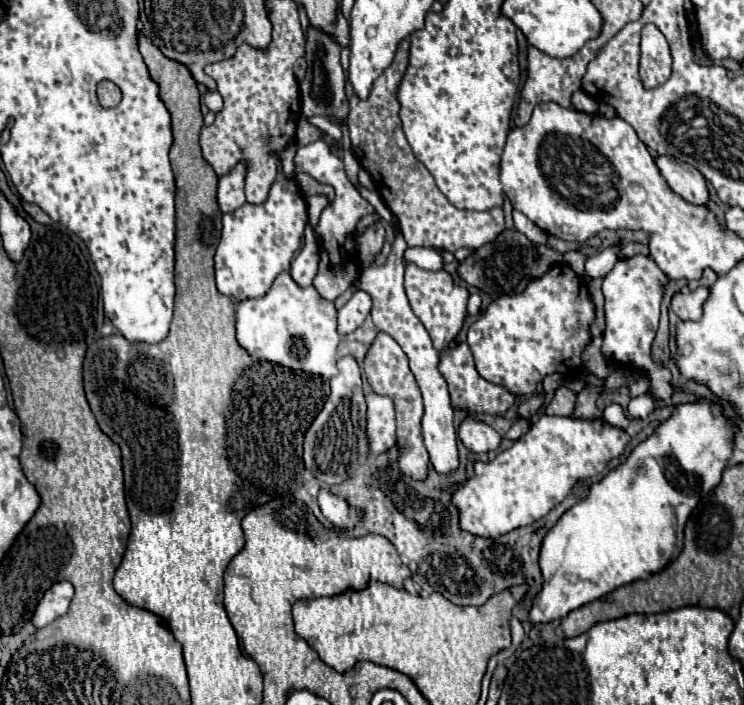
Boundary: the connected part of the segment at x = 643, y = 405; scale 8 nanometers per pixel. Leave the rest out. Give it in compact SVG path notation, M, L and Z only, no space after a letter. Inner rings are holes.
M643 394L643 396L637 396L629 402L627 412L633 418L647 418L653 412L653 408L655 408L655 400L649 394Z

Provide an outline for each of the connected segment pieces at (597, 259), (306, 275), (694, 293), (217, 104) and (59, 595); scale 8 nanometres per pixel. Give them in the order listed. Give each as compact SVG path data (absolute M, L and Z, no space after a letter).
M605 248L599 254L589 256L587 262L585 262L583 280L591 282L593 278L605 278L607 272L611 272L615 260L617 260L617 250L615 248Z
M307 224L307 230L305 230L305 246L295 256L295 260L291 264L291 276L293 276L293 280L299 286L309 286L313 282L313 278L315 278L317 266L319 266L319 246L315 244L311 226Z
M699 286L697 290L689 290L689 292L677 292L673 294L673 312L681 318L681 320L699 320L701 318L701 306L707 300L709 290L705 286Z
M209 90L207 94L205 94L205 104L207 104L207 108L211 110L211 112L219 112L221 108L223 108L223 100L221 100L221 94L217 92L217 90Z
M69 582L55 584L39 600L39 606L37 606L35 614L33 614L33 624L37 628L43 628L43 626L51 624L55 618L65 616L71 598L73 598L73 586Z

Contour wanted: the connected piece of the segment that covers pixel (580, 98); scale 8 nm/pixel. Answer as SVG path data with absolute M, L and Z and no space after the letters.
M579 90L579 92L575 92L571 96L571 104L573 104L573 108L577 112L587 112L587 114L595 114L597 112L597 102L583 90Z

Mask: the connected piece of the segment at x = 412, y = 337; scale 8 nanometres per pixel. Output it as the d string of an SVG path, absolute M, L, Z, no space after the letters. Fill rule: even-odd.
M393 216L395 222L395 240L391 246L391 254L387 256L383 266L371 266L367 270L363 270L361 274L361 288L371 296L373 300L373 308L371 308L371 318L373 324L377 326L377 330L383 330L387 334L391 334L399 346L403 348L403 352L409 358L409 366L411 372L415 374L421 394L423 394L423 402L425 402L425 416L423 416L423 440L425 440L425 448L431 456L431 464L439 474L453 474L459 468L459 452L457 452L457 432L455 432L455 424L453 424L453 408L451 408L451 398L449 398L449 390L447 390L447 382L445 378L439 374L437 364L439 364L439 352L433 348L431 338L427 334L427 330L423 328L421 320L411 312L409 300L405 296L403 290L403 270L405 270L405 260L403 260L403 252L407 250L407 244L401 236L401 228L397 218Z

